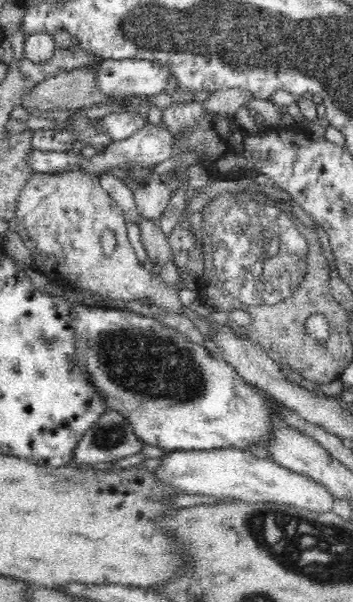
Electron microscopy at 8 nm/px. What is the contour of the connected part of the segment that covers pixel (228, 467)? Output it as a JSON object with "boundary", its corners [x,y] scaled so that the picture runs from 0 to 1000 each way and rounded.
{"boundary":[[[705,746],[490,748],[459,764],[462,772],[445,784],[479,804],[507,807],[518,819],[646,826],[688,834],[768,834],[904,852],[926,852],[949,842],[952,826],[915,801],[836,784],[779,762],[728,761]]]}

